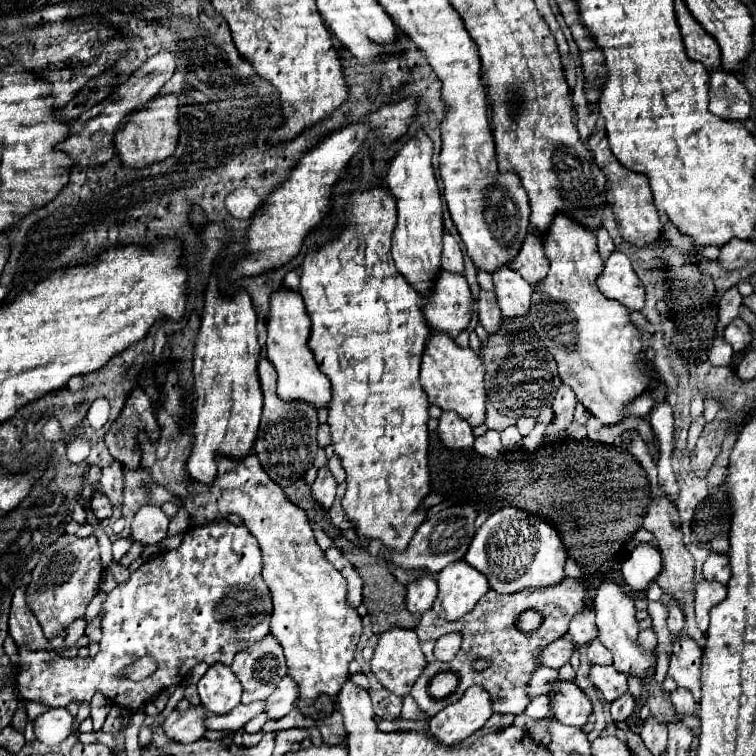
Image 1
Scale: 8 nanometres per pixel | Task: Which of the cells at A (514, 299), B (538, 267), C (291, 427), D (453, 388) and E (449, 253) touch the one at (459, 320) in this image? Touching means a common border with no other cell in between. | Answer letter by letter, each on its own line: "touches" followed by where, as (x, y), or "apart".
A: apart
B: apart
C: apart
D: touches (444, 333)
E: touches (452, 272)

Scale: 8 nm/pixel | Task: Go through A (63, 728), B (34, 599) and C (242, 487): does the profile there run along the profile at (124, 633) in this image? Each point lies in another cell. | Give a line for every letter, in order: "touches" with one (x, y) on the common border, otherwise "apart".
A: touches (57, 707)
B: touches (62, 656)
C: touches (261, 574)

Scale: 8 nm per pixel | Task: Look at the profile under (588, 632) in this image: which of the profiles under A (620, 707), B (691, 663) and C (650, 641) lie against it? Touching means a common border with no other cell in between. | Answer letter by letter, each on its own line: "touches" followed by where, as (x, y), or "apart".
A: apart
B: apart
C: apart

